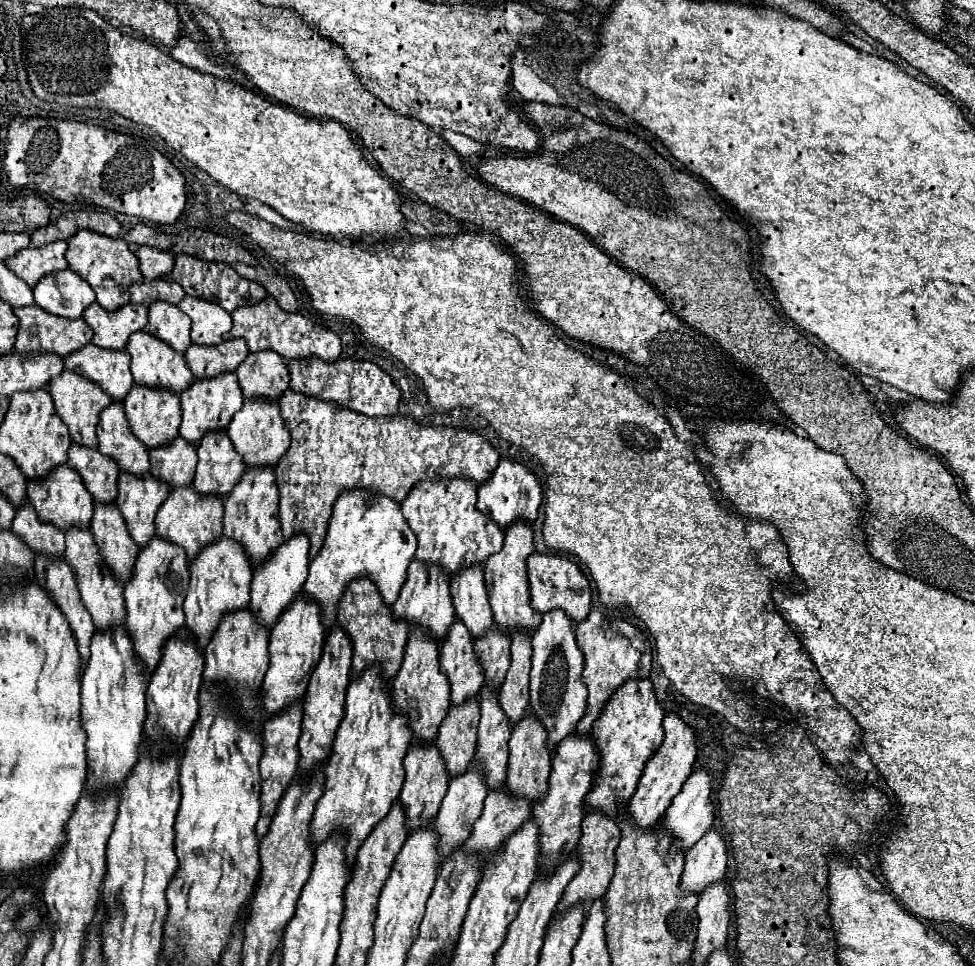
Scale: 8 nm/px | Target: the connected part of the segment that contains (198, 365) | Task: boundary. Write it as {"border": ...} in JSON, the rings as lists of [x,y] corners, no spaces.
{"border":[[[237,340],[221,342],[219,346],[195,346],[191,344],[185,362],[195,378],[213,378],[223,372],[235,372],[237,366],[247,358],[247,344]]]}

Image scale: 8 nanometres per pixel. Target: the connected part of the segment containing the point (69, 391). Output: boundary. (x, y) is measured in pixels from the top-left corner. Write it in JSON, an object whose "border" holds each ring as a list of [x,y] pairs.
{"border":[[[63,370],[63,374],[55,378],[55,382],[49,386],[49,394],[53,398],[55,412],[69,428],[71,440],[81,446],[97,446],[95,428],[99,422],[99,414],[111,404],[111,398],[107,398],[107,394],[99,390],[99,386],[91,386],[91,382],[83,382],[77,374],[71,374],[69,370]]]}

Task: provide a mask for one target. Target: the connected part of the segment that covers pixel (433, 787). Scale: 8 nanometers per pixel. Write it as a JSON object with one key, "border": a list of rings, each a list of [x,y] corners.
{"border":[[[433,744],[409,748],[409,752],[405,756],[405,784],[399,794],[399,802],[405,810],[405,826],[407,826],[409,834],[413,830],[427,828],[435,820],[439,804],[443,800],[443,794],[447,792],[447,782],[449,782],[449,776],[445,770],[445,762]]]}

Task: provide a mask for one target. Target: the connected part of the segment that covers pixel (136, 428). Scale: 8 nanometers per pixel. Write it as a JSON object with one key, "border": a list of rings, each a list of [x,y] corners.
{"border":[[[133,386],[131,392],[127,394],[125,402],[125,414],[131,426],[131,432],[135,438],[139,438],[149,450],[157,446],[165,446],[173,442],[179,436],[179,424],[181,424],[181,404],[179,396],[163,390],[163,388],[145,388],[145,386]]]}

